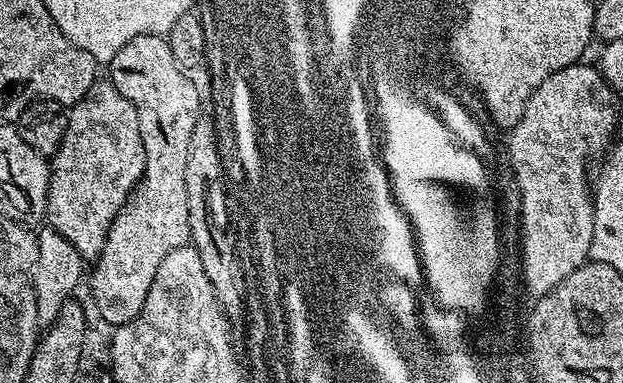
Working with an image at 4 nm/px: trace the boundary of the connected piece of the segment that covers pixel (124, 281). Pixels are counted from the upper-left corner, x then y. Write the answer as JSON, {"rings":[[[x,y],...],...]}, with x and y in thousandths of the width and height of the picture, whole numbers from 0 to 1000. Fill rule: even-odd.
{"rings":[[[265,94],[210,99],[210,110],[197,120],[197,131],[191,131],[172,159],[172,178],[175,217],[191,235],[191,245],[197,245],[197,256],[210,266],[210,277],[217,277],[233,394],[233,452],[201,525],[194,554],[183,569],[165,648],[148,692],[149,723],[143,731],[149,749],[149,794],[156,802],[157,820],[180,851],[193,851],[210,841],[220,828],[223,809],[230,809],[230,789],[236,789],[236,757],[242,757],[242,736],[249,726],[249,705],[255,705],[255,684],[262,684],[262,674],[268,674],[274,653],[299,645],[305,634],[303,512],[295,480],[295,444],[308,345],[324,305],[323,240],[310,222],[311,201],[291,178],[274,141]]]}

